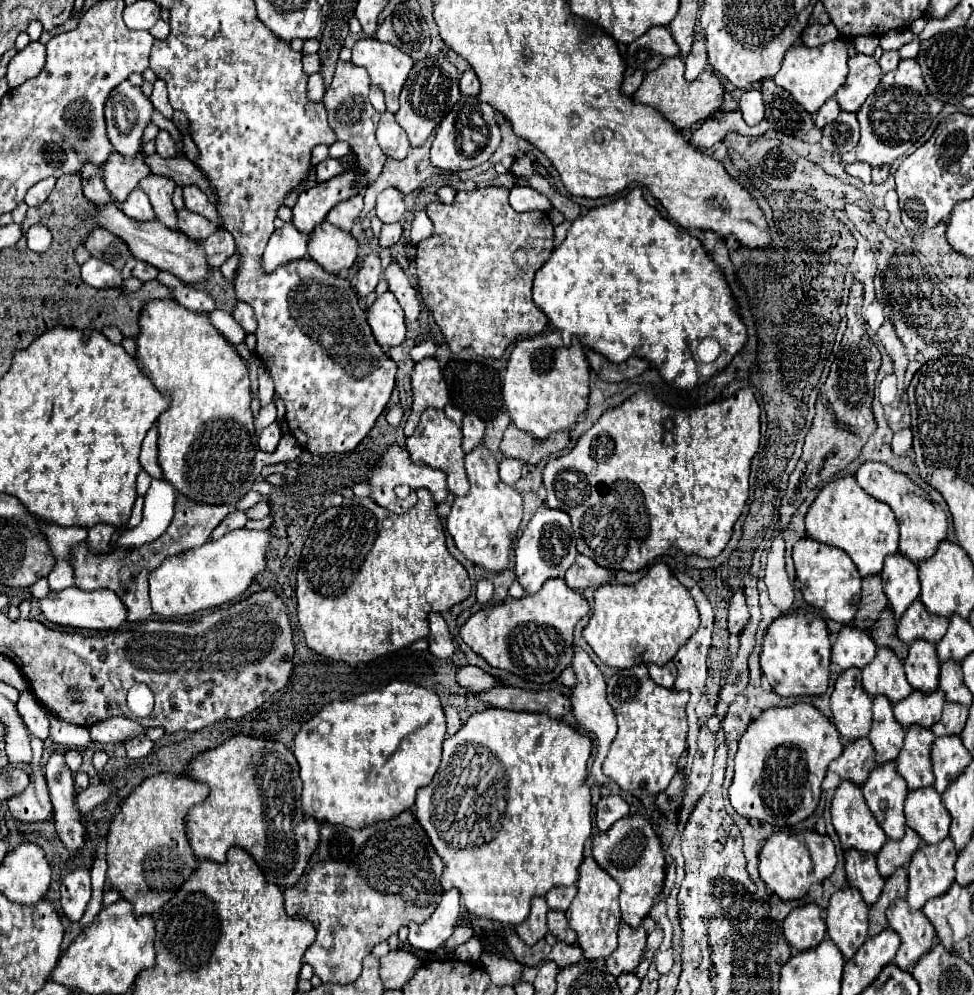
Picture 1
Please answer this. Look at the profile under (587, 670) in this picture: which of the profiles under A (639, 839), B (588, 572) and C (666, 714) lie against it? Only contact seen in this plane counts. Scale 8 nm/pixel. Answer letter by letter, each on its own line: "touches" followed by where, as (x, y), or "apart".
A: apart
B: apart
C: touches (615, 733)

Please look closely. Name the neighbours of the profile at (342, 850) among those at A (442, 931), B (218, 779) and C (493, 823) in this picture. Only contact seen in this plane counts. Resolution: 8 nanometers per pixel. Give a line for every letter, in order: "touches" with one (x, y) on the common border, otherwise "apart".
A: touches (431, 913)
B: touches (307, 859)
C: touches (432, 845)

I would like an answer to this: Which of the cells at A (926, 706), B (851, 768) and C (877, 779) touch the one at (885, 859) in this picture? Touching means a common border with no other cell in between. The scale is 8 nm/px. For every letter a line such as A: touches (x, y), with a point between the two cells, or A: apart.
A: apart
B: apart
C: touches (901, 837)

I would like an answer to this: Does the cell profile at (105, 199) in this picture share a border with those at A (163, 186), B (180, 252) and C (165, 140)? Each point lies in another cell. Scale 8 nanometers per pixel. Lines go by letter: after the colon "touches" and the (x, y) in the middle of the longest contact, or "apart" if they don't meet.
A: apart
B: touches (107, 205)
C: apart

